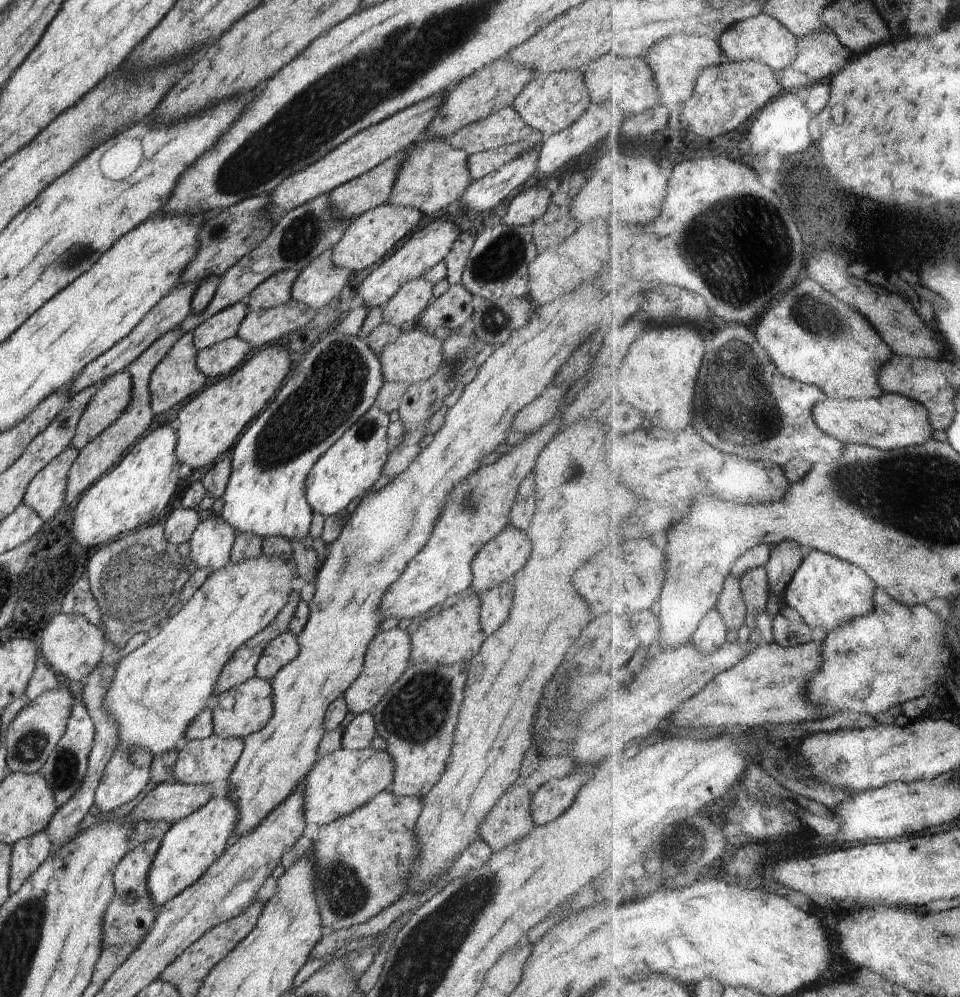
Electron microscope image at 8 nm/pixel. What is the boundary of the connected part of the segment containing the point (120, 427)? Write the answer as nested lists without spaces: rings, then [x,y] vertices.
[[[179,328],[167,332],[158,340],[154,341],[130,366],[126,371],[129,372],[132,379],[131,399],[125,411],[112,423],[104,432],[96,435],[84,448],[79,450],[77,459],[74,460],[67,476],[67,485],[65,490],[65,505],[72,504],[78,500],[82,492],[86,492],[90,485],[93,485],[105,472],[108,472],[125,455],[129,448],[144,436],[148,426],[152,424],[155,414],[150,406],[150,392],[148,392],[148,383],[156,365],[168,354],[173,344],[182,336]]]

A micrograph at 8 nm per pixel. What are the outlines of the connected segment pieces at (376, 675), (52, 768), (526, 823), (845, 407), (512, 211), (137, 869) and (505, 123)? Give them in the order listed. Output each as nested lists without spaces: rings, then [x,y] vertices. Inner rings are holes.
[[[399,627],[390,631],[378,631],[376,636],[368,643],[362,672],[358,678],[344,691],[349,712],[354,716],[362,713],[370,713],[380,702],[386,691],[404,674],[409,667],[411,651],[411,636]]]
[[[74,700],[71,715],[67,722],[66,732],[57,744],[56,750],[42,765],[39,773],[45,778],[46,784],[52,790],[58,807],[65,802],[81,787],[87,771],[88,757],[93,747],[95,726],[86,707],[82,702]]]
[[[518,783],[508,789],[496,805],[479,824],[479,838],[493,851],[502,850],[512,841],[518,841],[536,826],[531,817],[530,792],[520,788]]]
[[[889,392],[869,399],[833,399],[828,397],[814,409],[818,426],[843,443],[860,443],[885,451],[922,446],[932,439],[934,426],[930,409],[920,400]]]
[[[529,183],[508,206],[501,224],[523,227],[539,219],[549,207],[552,194],[546,187]]]
[[[150,839],[145,843],[140,843],[131,848],[116,865],[113,874],[115,895],[107,906],[102,921],[103,948],[121,947],[126,943],[140,944],[153,926],[159,908],[156,908],[151,900],[145,880],[160,845],[159,839]]]
[[[510,106],[458,129],[445,141],[452,148],[471,155],[528,140],[534,131],[522,120],[516,109]]]

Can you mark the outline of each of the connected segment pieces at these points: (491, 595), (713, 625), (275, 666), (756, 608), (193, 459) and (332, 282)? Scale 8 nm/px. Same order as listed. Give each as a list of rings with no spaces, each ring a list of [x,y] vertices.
[[[510,582],[498,584],[492,590],[483,592],[479,599],[481,602],[479,621],[484,634],[489,637],[508,618],[514,600],[514,586]]]
[[[718,608],[710,611],[700,623],[700,628],[694,633],[694,642],[703,653],[713,653],[724,646],[728,638],[729,626],[725,616]]]
[[[290,631],[283,632],[273,638],[264,649],[257,662],[255,676],[265,681],[272,680],[283,666],[298,656],[299,650],[297,636]]]
[[[767,566],[751,568],[743,574],[741,579],[749,612],[759,616],[768,608],[768,600],[770,600],[772,591]]]
[[[270,344],[259,348],[248,357],[230,376],[222,378],[182,408],[177,415],[176,458],[180,464],[188,464],[194,469],[202,468],[210,462],[217,462],[221,454],[230,450],[236,442],[236,436],[250,420],[254,420],[275,396],[290,370],[290,354],[279,344]]]
[[[324,251],[299,271],[291,288],[291,298],[318,312],[342,292],[351,274],[331,261],[330,251]]]

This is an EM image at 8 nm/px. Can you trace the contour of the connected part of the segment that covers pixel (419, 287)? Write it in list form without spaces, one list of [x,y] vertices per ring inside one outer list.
[[[424,277],[402,284],[383,306],[383,322],[397,327],[414,322],[434,299],[432,290],[433,284]]]

